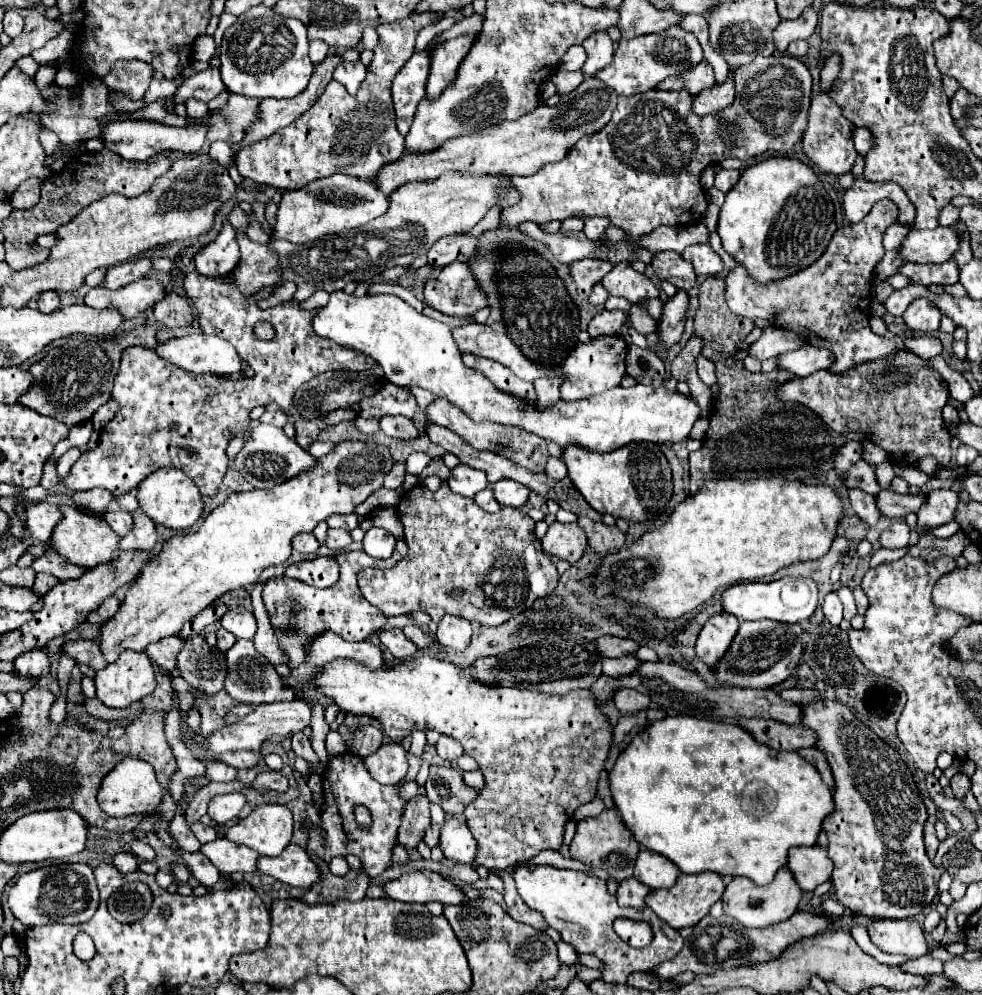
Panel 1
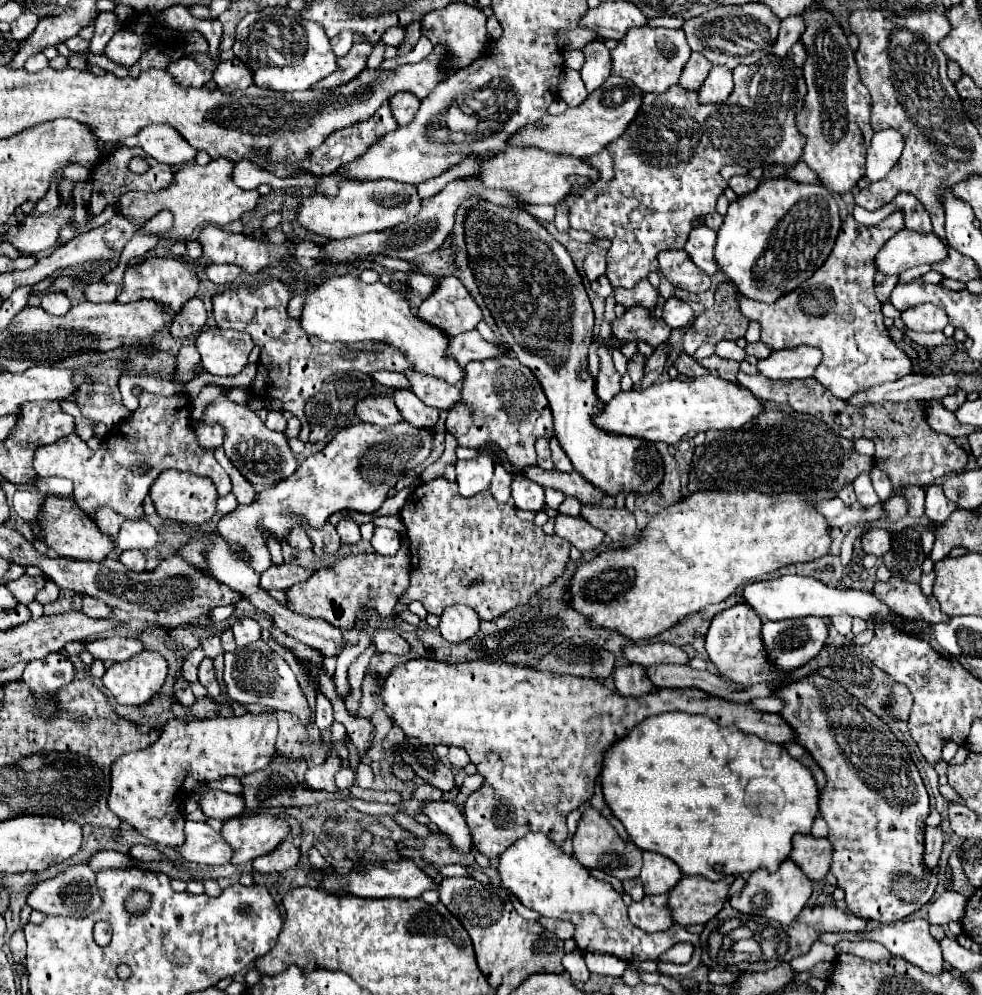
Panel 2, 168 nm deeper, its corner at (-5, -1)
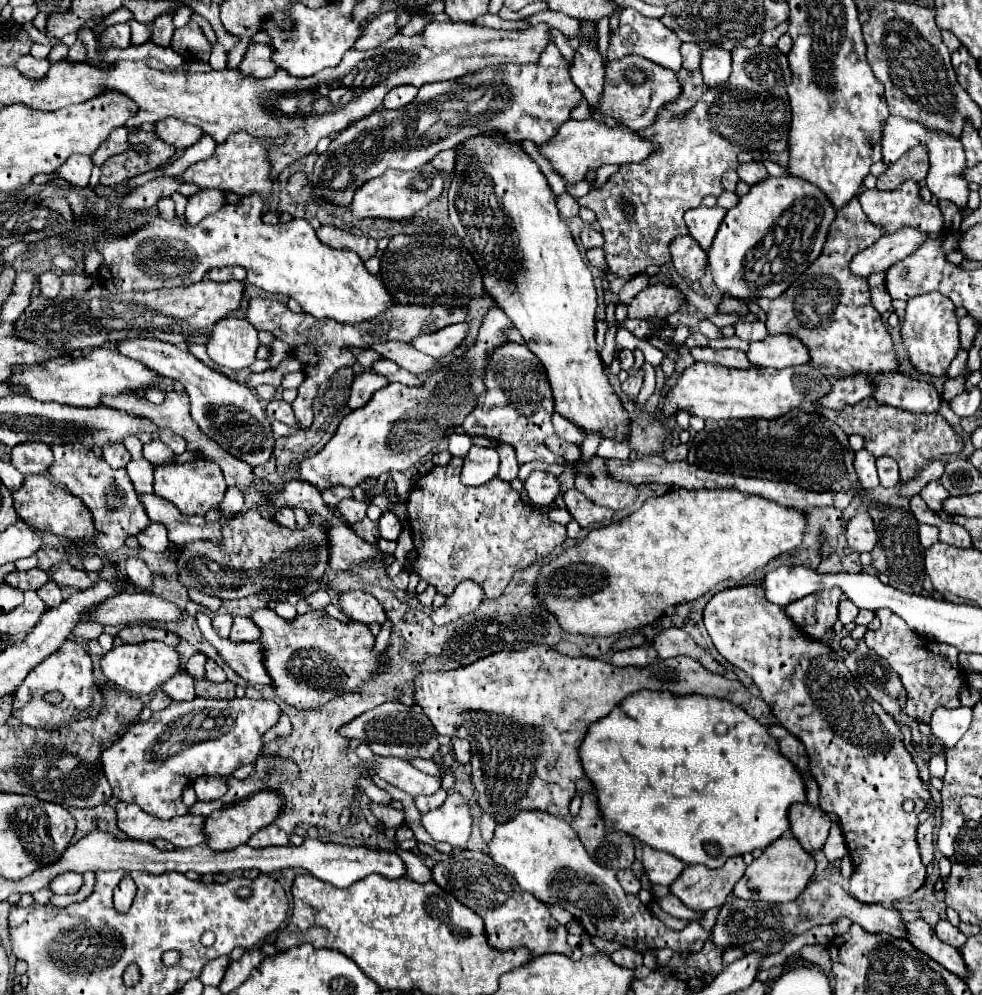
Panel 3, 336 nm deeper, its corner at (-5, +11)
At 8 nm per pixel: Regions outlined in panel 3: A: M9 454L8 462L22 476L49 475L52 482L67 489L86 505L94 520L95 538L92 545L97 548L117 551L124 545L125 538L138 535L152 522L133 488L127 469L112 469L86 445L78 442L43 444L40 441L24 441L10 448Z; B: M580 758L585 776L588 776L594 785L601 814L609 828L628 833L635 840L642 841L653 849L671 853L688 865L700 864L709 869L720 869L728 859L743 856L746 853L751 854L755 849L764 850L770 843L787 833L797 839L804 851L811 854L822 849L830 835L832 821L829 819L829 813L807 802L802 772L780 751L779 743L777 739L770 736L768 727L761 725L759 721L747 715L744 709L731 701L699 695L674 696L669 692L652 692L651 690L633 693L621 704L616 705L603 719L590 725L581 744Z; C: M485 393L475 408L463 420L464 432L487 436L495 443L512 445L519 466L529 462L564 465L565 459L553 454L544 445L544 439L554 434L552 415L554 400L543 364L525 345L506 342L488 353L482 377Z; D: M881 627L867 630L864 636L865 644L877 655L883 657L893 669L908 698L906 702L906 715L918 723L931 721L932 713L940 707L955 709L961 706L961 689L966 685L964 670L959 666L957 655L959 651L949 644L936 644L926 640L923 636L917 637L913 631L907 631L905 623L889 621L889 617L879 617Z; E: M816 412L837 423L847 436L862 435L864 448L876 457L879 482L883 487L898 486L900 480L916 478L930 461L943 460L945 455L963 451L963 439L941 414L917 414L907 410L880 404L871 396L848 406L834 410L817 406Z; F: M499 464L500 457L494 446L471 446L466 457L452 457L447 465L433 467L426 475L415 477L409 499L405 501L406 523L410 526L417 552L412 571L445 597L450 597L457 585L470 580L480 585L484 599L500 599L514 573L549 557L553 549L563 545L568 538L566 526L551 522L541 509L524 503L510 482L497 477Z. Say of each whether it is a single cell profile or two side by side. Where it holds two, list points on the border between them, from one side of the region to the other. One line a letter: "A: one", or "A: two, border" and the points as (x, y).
A: two, border (48, 444), (53, 457), (51, 464), (47, 468), (48, 474)
B: two, border (808, 802), (794, 803), (788, 809), (789, 832)
C: one
D: one
E: two, border (876, 458), (888, 455), (896, 463), (900, 479)
F: two, border (463, 458), (459, 479), (465, 484), (478, 486), (496, 476)

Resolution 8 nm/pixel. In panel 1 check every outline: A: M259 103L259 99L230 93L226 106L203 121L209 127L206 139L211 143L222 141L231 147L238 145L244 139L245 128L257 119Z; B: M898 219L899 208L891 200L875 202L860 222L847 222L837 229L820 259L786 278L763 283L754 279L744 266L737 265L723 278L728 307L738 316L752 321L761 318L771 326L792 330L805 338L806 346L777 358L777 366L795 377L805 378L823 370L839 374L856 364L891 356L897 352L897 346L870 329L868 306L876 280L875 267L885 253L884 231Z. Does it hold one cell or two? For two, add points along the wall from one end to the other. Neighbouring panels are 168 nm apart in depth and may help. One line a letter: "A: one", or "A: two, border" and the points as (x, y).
A: one
B: two, border (807, 343), (827, 347), (831, 351), (835, 359), (829, 369)

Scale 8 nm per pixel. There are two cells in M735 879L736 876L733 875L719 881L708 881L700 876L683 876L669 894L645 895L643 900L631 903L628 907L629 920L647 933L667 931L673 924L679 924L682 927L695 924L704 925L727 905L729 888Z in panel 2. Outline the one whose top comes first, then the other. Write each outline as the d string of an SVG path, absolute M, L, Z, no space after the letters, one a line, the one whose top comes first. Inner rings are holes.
M683 876L668 894L674 924L704 925L722 911L736 876L708 881L700 876Z
M668 894L649 896L628 907L631 923L647 933L667 931L674 924Z

